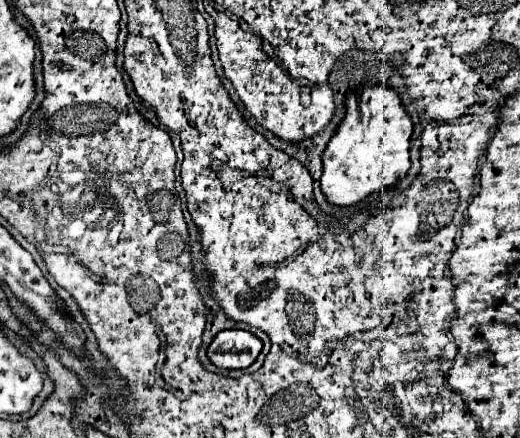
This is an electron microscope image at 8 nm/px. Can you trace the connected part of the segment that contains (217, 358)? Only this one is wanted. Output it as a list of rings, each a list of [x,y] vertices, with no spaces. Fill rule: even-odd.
[[[230,329],[220,331],[208,345],[208,359],[220,369],[246,369],[250,367],[258,353],[262,351],[262,341],[250,331]]]

